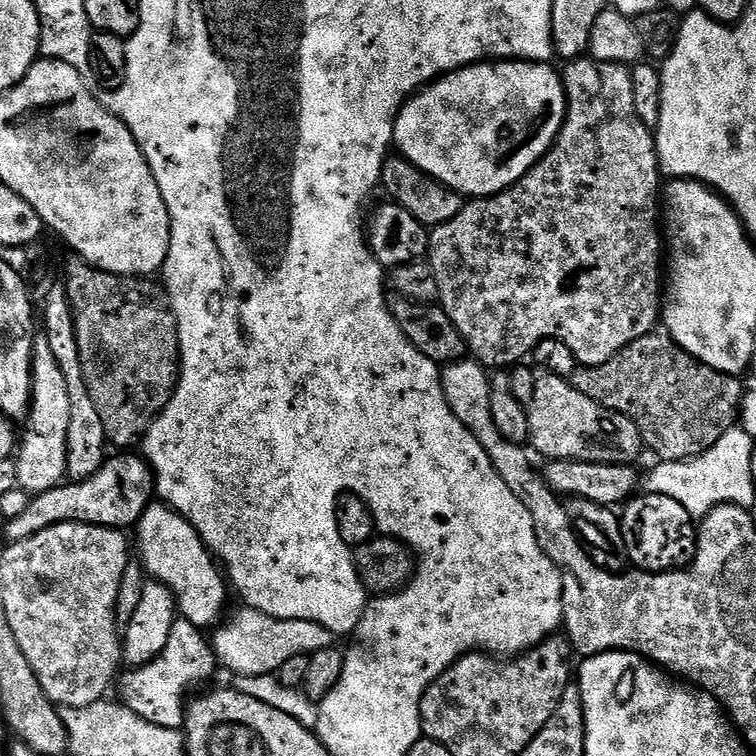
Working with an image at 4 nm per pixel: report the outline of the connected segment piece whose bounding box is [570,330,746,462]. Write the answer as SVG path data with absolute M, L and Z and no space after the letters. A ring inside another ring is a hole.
M653 330L647 332L642 338L638 338L630 346L626 346L614 358L610 358L605 364L598 365L597 368L587 366L577 367L576 373L571 376L570 383L577 388L582 394L586 394L586 398L590 398L594 402L598 402L603 408L609 408L612 412L622 414L626 418L630 418L638 426L640 437L644 439L644 448L647 451L652 451L654 455L660 456L661 461L669 460L693 460L696 456L701 456L706 450L710 450L718 442L718 438L722 438L722 434L726 434L734 427L738 420L740 410L740 401L744 399L746 391L745 385L740 385L742 382L740 376L732 376L728 372L719 372L710 366L706 366L700 360L695 360L689 352L682 350L674 342L674 338L666 330Z

